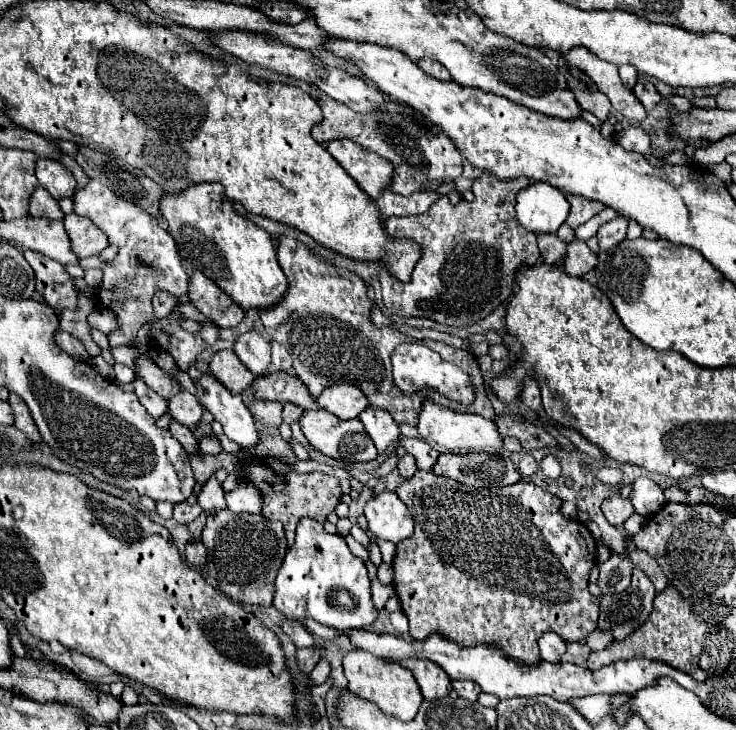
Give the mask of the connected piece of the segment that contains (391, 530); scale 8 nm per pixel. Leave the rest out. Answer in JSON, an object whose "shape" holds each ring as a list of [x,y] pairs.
{"shape":[[[383,491],[381,495],[373,495],[365,505],[365,517],[369,523],[369,531],[373,535],[377,535],[379,539],[385,539],[385,541],[391,541],[397,545],[413,535],[413,517],[411,517],[409,509],[403,505],[403,501],[397,497],[397,493]]]}

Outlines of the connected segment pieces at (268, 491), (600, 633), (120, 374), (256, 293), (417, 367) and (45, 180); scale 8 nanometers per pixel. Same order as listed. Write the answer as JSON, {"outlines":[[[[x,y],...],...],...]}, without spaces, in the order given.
{"outlines":[[[[257,459],[243,465],[243,477],[239,477],[241,481],[249,481],[255,487],[259,487],[259,491],[265,497],[263,503],[263,517],[271,519],[271,521],[281,521],[285,527],[285,535],[287,535],[287,547],[293,545],[295,539],[295,527],[303,517],[311,517],[319,523],[327,521],[327,515],[335,509],[335,505],[339,503],[341,497],[341,487],[339,487],[339,479],[325,475],[325,473],[307,473],[307,475],[297,475],[297,473],[289,473],[287,477],[279,477],[275,475],[269,467],[265,467],[263,463],[257,465]]],[[[595,629],[591,635],[587,635],[587,645],[591,651],[603,651],[607,645],[611,645],[615,639],[613,639],[613,633],[609,633],[609,629]]],[[[115,363],[114,364],[114,372],[115,372],[115,379],[120,384],[127,384],[135,379],[135,375],[133,375],[133,371],[129,369],[129,367],[125,367],[122,363]]],[[[197,183],[179,193],[163,193],[161,215],[175,239],[179,255],[197,271],[215,281],[241,309],[267,309],[287,291],[287,279],[277,263],[275,243],[269,233],[235,211],[223,211],[221,183]]],[[[405,343],[393,351],[393,381],[405,393],[413,393],[423,389],[429,383],[429,375],[435,379],[437,375],[453,377],[465,375],[459,367],[441,359],[439,353],[425,347],[423,343]]],[[[37,159],[37,179],[53,197],[73,197],[75,179],[73,175],[53,159]]]]}

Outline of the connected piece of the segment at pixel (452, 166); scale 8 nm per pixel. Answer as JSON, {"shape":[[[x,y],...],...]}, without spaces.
{"shape":[[[311,85],[311,93],[323,111],[323,121],[313,125],[311,137],[319,143],[333,139],[351,139],[361,147],[377,153],[387,159],[395,173],[391,185],[387,187],[399,195],[413,195],[421,189],[437,189],[445,183],[453,183],[463,169],[463,157],[457,147],[451,143],[447,135],[435,129],[425,129],[425,125],[417,125],[417,121],[409,121],[409,117],[381,117],[381,113],[353,113],[347,105],[325,97],[321,89]]]}

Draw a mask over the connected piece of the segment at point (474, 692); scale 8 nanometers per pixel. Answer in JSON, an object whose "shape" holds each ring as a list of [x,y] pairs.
{"shape":[[[453,681],[453,689],[467,701],[477,701],[477,695],[481,693],[481,689],[471,681]]]}

